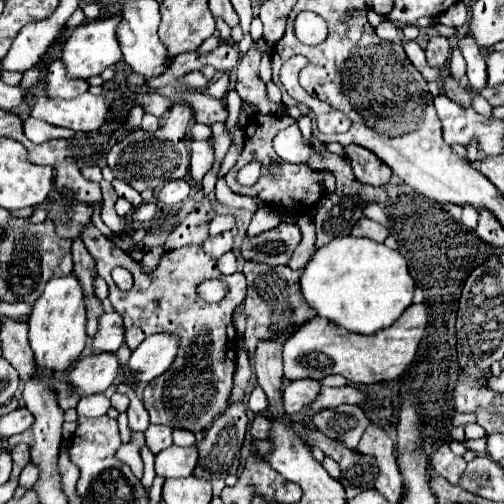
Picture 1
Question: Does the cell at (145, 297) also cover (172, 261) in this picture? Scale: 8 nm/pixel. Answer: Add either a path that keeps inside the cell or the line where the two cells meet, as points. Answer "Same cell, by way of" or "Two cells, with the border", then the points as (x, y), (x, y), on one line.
Same cell, by way of (164, 280)

